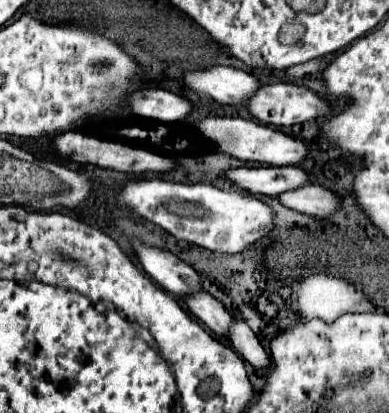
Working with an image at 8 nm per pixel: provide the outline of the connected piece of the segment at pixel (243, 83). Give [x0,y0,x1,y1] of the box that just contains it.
[185,66,263,104]

